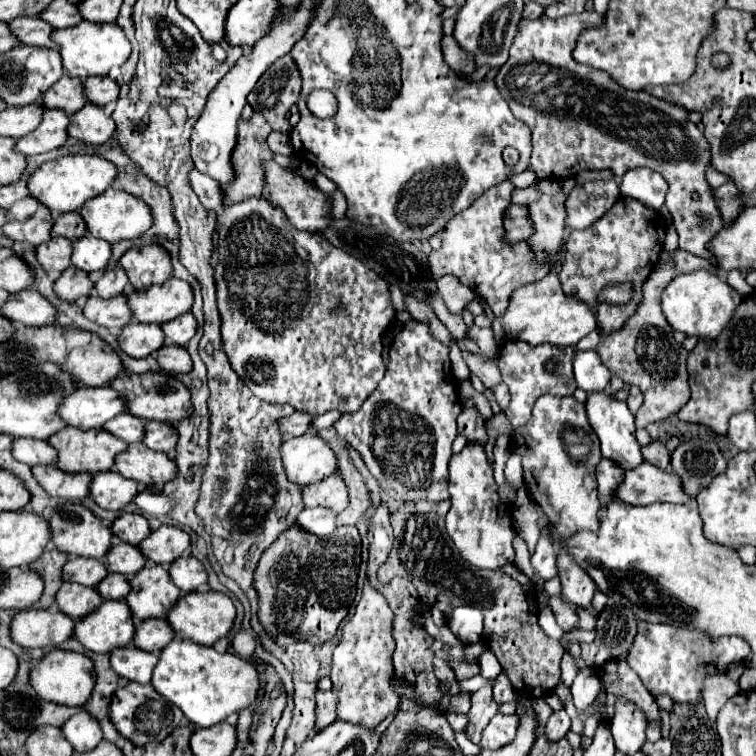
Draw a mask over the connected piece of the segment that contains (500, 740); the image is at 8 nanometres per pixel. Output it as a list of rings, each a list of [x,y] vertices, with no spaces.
[[[497,714],[491,718],[491,722],[485,726],[483,736],[481,736],[481,748],[487,750],[497,750],[509,742],[513,742],[515,734],[517,734],[517,714],[505,716],[505,714]]]

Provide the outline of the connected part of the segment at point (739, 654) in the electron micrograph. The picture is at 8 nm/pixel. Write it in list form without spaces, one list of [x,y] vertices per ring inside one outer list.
[[[639,622],[633,648],[627,654],[629,666],[637,672],[647,690],[657,696],[661,692],[669,694],[675,702],[695,702],[701,698],[701,682],[705,678],[705,668],[711,664],[719,672],[725,672],[727,664],[743,662],[751,654],[751,646],[737,636],[723,636],[717,642],[709,642],[709,636],[699,630],[673,628],[667,624]]]

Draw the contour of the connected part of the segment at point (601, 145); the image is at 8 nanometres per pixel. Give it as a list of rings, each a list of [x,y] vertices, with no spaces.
[[[581,12],[569,14],[557,20],[541,16],[539,20],[521,20],[519,34],[509,50],[509,60],[501,66],[495,82],[503,98],[509,102],[513,116],[523,120],[533,134],[533,154],[531,154],[531,170],[539,178],[563,178],[565,170],[577,172],[577,164],[587,170],[603,170],[609,168],[617,176],[623,176],[629,168],[647,166],[657,170],[669,184],[669,192],[665,198],[665,206],[671,214],[675,232],[679,234],[679,248],[687,250],[695,256],[707,258],[705,246],[709,238],[723,230],[725,222],[717,208],[717,198],[711,192],[711,186],[705,178],[705,168],[711,164],[709,158],[709,142],[703,132],[687,118],[687,110],[681,106],[673,106],[671,102],[663,102],[663,98],[655,98],[643,90],[627,90],[613,80],[607,72],[601,72],[589,64],[581,64],[573,60],[573,50],[577,36],[581,30],[597,28],[605,24],[605,16],[597,12]]]

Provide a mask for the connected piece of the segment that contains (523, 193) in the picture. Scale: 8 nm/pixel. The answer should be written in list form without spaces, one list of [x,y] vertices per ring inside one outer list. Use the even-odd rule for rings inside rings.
[[[531,186],[531,188],[517,188],[513,192],[513,202],[515,204],[531,204],[531,202],[537,202],[539,200],[539,188],[537,186]]]

